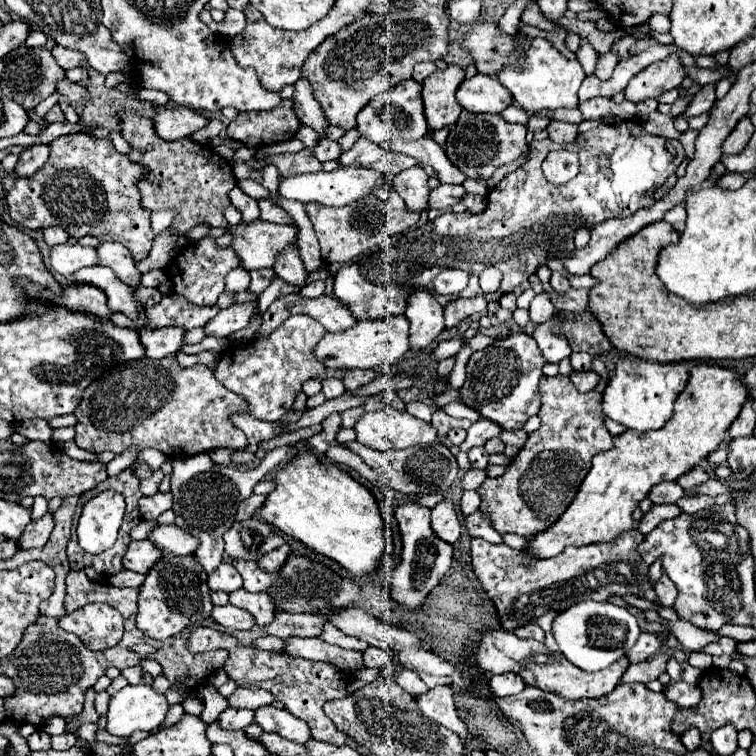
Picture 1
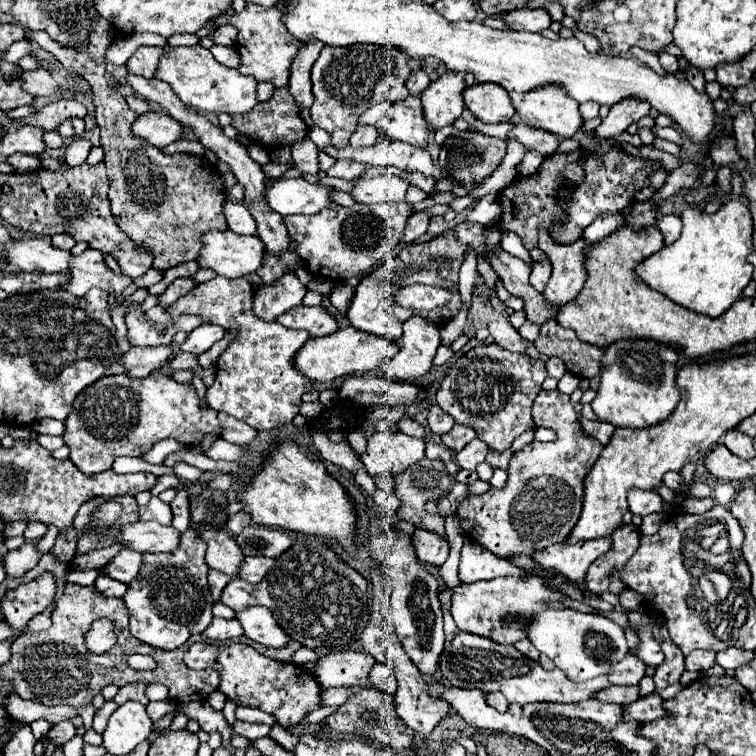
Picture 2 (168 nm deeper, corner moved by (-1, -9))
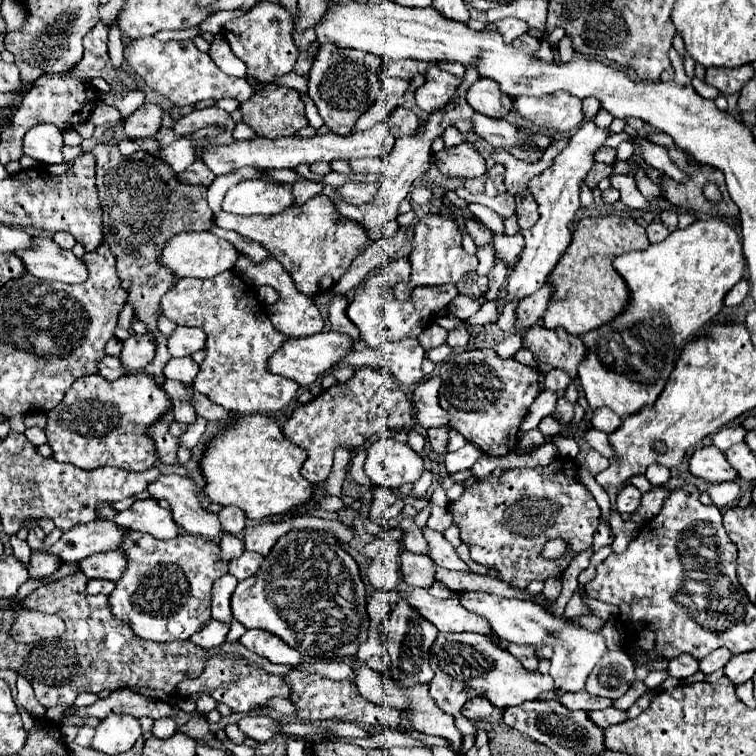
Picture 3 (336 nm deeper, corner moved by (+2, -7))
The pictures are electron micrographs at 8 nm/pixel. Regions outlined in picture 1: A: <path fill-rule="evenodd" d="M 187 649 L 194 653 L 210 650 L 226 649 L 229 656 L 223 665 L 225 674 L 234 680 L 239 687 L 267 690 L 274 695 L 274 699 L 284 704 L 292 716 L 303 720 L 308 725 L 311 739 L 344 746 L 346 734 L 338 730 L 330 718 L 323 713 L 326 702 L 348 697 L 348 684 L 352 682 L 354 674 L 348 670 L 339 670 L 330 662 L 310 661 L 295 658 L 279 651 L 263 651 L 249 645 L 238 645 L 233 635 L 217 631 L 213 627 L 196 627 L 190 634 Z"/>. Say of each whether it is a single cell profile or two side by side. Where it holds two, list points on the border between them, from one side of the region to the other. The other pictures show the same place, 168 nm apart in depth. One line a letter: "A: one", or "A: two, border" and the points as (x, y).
A: one

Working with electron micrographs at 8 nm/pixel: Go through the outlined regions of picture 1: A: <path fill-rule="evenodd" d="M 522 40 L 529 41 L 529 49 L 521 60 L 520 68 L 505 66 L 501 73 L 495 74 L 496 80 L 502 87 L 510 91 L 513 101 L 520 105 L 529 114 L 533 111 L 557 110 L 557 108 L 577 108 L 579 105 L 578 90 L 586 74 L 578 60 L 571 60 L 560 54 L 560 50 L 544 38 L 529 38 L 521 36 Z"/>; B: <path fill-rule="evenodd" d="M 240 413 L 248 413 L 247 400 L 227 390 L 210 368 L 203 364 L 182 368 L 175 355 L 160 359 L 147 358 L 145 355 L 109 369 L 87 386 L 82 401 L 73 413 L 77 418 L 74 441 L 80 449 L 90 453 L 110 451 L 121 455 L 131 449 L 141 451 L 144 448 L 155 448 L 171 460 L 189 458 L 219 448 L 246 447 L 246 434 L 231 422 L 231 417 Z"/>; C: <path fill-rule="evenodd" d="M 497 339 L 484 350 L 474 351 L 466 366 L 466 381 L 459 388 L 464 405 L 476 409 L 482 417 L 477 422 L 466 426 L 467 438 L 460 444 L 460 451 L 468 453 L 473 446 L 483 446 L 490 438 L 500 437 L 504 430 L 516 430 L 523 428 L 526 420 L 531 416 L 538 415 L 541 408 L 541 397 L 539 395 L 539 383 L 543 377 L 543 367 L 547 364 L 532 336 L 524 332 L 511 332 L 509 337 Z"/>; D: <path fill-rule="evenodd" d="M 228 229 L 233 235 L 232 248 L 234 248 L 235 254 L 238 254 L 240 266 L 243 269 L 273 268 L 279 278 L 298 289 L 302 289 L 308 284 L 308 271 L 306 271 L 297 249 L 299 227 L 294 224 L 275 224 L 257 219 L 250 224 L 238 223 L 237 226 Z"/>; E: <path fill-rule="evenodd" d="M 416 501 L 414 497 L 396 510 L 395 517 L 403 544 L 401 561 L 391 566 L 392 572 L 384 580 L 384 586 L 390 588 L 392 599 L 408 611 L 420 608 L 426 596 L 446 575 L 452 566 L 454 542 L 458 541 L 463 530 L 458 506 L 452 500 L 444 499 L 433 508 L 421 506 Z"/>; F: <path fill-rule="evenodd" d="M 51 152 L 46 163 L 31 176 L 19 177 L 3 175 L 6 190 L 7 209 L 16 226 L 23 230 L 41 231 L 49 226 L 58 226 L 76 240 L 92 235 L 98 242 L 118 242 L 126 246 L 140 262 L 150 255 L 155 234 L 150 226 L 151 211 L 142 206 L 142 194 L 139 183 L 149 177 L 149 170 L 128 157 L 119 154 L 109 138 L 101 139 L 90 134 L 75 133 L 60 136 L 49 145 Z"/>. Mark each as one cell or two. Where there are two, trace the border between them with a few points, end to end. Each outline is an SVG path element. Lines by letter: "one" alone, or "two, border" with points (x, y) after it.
A: one
B: one
C: two, border (482, 417), (487, 420), (493, 420), (505, 429)
D: two, border (296, 248), (294, 246), (287, 248), (278, 257), (273, 267)
E: two, border (433, 508), (430, 511), (430, 525), (432, 529), (443, 540), (453, 544)
F: one

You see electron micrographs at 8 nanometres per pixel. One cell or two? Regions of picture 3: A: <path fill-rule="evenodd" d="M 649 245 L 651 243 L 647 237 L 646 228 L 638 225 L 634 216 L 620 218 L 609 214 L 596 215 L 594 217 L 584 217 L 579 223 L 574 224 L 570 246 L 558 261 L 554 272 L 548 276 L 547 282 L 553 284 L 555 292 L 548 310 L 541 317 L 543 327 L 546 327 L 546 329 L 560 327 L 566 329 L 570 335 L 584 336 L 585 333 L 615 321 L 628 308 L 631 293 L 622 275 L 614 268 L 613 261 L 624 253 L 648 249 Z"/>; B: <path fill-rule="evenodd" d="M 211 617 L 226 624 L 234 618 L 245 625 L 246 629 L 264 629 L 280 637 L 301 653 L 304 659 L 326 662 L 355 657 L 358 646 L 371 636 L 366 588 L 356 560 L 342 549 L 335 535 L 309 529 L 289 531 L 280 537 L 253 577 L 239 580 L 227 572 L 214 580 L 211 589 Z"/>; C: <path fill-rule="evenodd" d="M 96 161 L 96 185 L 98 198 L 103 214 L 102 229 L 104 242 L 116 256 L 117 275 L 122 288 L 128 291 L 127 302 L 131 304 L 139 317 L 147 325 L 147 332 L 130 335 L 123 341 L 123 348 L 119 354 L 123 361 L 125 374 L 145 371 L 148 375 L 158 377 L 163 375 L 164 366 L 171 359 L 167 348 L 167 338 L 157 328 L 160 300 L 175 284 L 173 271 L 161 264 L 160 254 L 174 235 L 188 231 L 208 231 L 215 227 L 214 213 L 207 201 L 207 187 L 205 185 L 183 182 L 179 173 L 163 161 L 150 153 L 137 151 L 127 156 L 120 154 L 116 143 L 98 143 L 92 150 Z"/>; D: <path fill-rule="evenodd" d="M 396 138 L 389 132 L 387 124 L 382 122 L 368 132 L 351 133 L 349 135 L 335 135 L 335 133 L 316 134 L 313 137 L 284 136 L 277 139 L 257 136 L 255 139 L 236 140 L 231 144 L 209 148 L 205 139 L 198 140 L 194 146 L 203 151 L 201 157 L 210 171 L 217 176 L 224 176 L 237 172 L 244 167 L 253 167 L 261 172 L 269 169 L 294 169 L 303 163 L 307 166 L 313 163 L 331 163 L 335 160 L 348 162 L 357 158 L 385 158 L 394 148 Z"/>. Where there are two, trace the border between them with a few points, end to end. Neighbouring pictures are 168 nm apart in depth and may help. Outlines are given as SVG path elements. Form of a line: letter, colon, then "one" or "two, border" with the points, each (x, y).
A: one
B: two, border (239, 580), (232, 589), (229, 600), (229, 607), (233, 617)
C: two, border (147, 332), (155, 339), (155, 350), (154, 355), (144, 367), (144, 370)
D: one

